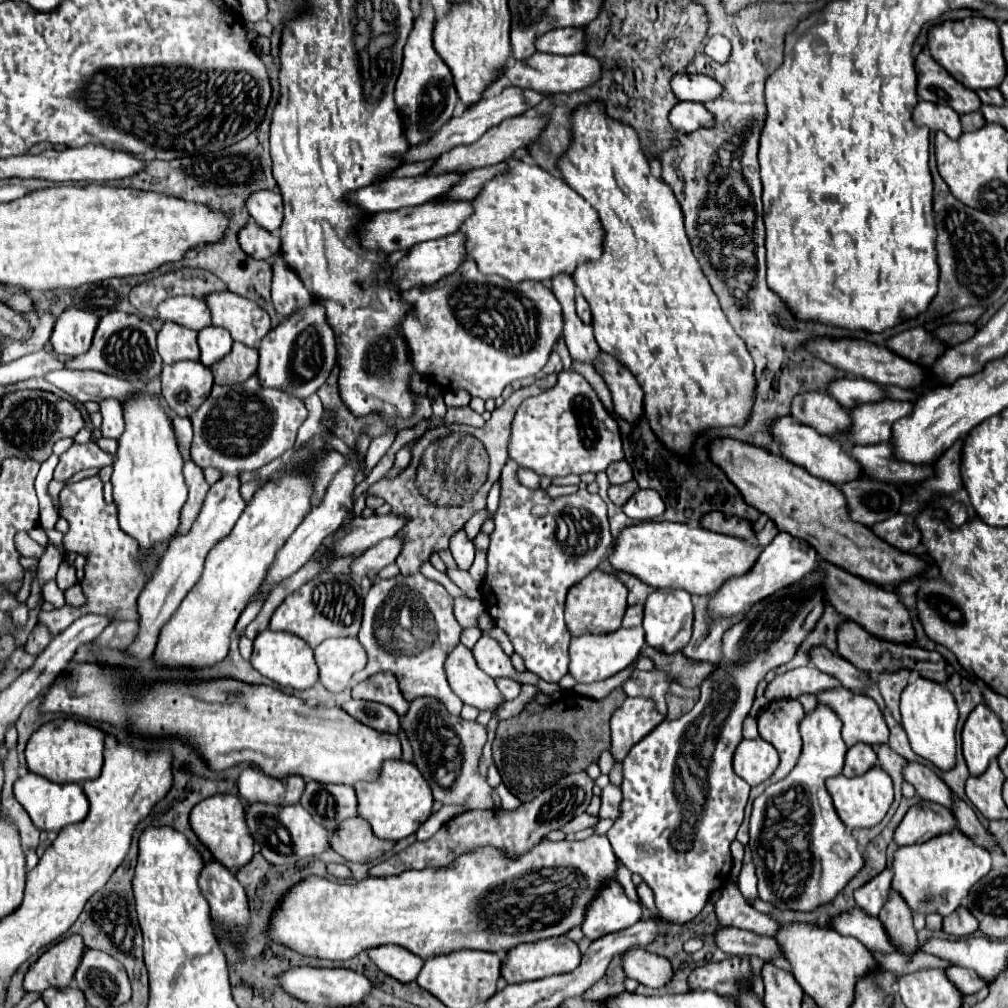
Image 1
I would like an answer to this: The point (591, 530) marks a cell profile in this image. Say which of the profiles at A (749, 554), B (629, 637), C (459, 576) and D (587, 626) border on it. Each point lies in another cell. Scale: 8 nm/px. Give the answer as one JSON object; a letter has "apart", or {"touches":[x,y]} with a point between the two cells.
{"A":{"touches":[609,548]},"B":{"touches":[568,654]},"C":{"touches":[481,591]},"D":{"touches":[565,601]}}

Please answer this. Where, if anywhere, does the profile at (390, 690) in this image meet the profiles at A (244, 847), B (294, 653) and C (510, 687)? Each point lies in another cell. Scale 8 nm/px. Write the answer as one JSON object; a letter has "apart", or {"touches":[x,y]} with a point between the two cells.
{"A":"apart","B":"apart","C":"apart"}

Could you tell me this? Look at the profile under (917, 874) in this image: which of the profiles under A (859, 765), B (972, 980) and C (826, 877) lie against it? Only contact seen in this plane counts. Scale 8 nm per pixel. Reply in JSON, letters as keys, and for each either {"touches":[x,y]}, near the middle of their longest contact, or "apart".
{"A":"apart","B":"apart","C":"apart"}

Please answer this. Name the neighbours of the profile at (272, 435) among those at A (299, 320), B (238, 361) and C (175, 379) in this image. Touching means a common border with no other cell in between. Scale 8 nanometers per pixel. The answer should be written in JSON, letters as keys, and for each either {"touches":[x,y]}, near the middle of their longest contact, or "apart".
{"A":{"touches":[278,387]},"B":{"touches":[234,383]},"C":{"touches":[203,402]}}

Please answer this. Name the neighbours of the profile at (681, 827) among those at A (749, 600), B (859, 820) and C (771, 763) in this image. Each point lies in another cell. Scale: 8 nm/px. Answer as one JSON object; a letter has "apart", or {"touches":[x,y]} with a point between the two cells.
{"A":{"touches":[777,591]},"B":"apart","C":{"touches":[733,766]}}

